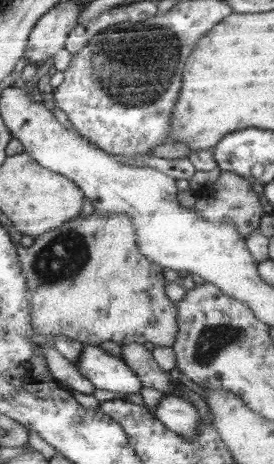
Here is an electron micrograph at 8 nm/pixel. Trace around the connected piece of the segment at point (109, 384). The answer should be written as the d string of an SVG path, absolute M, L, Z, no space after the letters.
M83 345L83 352L79 356L77 369L96 389L111 391L117 395L129 395L140 394L141 388L143 388L140 377L133 373L125 361L109 355L99 346Z

